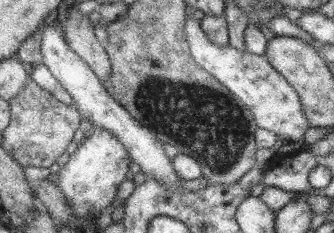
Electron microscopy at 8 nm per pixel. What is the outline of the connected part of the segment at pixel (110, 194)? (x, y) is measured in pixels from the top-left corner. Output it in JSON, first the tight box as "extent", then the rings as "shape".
{"extent":[56,125,130,215],"shape":[[[92,125],[88,137],[82,139],[80,145],[69,155],[68,161],[59,167],[56,185],[62,195],[76,207],[78,215],[99,213],[106,207],[115,205],[116,190],[120,182],[126,179],[124,175],[130,162],[126,149],[112,133]]]}

